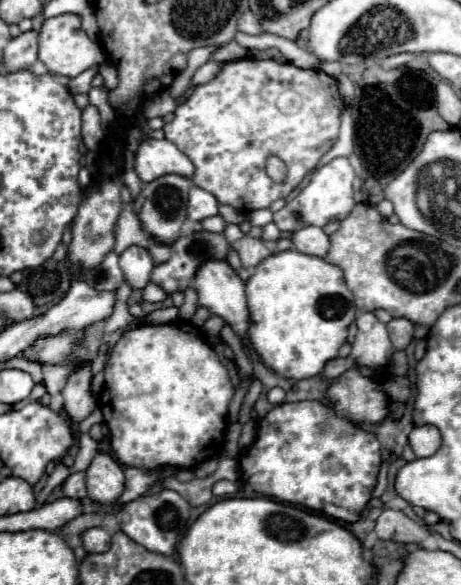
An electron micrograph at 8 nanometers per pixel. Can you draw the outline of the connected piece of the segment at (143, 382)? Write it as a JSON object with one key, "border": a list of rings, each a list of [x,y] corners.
{"border":[[[172,322],[162,326],[140,324],[138,328],[126,330],[110,352],[104,378],[106,382],[98,398],[98,406],[102,410],[104,424],[110,430],[112,452],[122,466],[134,466],[140,470],[166,466],[192,470],[206,458],[214,458],[222,452],[226,414],[234,396],[234,386],[226,364],[220,362],[200,328],[188,322]]]}

